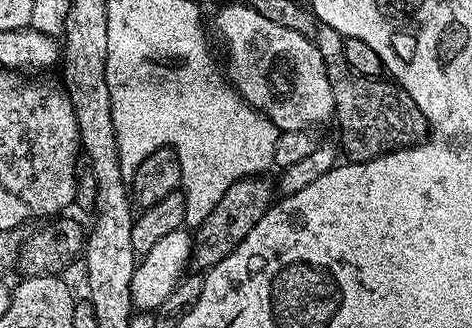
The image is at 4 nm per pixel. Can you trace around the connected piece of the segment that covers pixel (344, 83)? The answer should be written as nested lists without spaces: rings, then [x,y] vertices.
[[[319,24],[318,34],[312,40],[324,59],[328,83],[332,83],[334,117],[338,121],[338,133],[342,136],[340,149],[345,156],[346,153],[350,156],[347,158],[351,162],[371,161],[385,153],[407,149],[427,136],[428,126],[424,115],[401,84],[365,77],[348,67],[348,59],[344,59],[344,39],[332,27]]]

